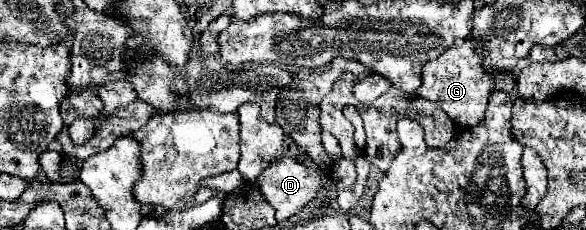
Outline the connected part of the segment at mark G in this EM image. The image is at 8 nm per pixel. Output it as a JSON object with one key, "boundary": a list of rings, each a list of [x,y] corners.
{"boundary":[[[468,37],[452,45],[448,51],[444,51],[444,55],[426,63],[426,67],[422,69],[422,85],[418,89],[420,97],[434,99],[455,125],[466,129],[482,122],[492,91],[502,90],[509,94],[516,83],[513,75],[491,71],[486,73],[482,65],[482,51],[478,51],[478,47],[482,45],[478,45],[476,39]]]}

